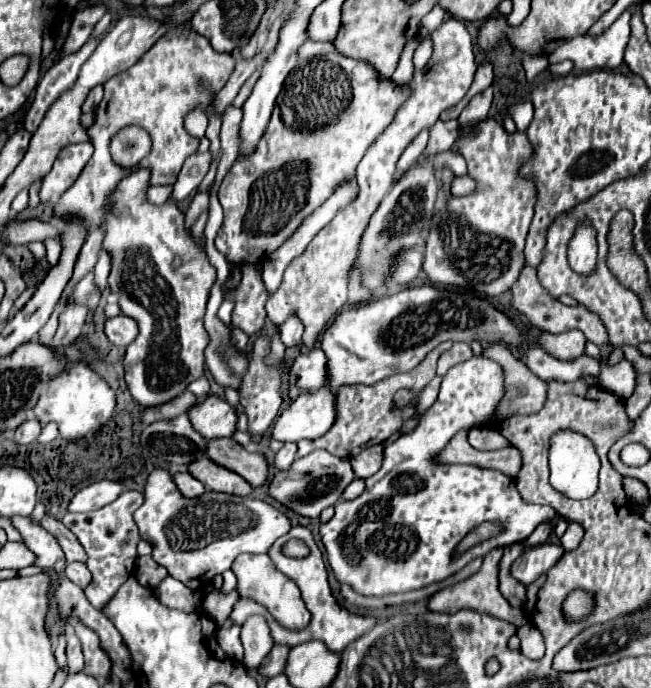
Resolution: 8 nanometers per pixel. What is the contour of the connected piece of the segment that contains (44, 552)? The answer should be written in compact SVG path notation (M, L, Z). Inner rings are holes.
M12 517L12 525L20 531L22 543L36 555L36 567L62 573L66 559L60 545L40 525L32 525L30 517Z

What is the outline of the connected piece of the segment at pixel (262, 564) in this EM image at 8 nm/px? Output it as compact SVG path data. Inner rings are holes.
M246 553L238 555L234 565L232 565L232 571L238 577L240 597L250 597L256 603L264 605L274 615L274 619L290 631L306 629L306 625L310 623L310 613L304 607L304 601L300 599L298 587L286 575L282 575L280 571L274 569L268 555L246 555ZM276 613L284 613L284 615L276 615Z

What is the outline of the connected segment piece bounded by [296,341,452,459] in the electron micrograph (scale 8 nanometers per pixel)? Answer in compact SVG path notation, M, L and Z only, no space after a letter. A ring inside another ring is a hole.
M444 341L440 343L436 349L432 349L424 361L414 367L412 371L408 373L398 373L398 375L392 375L392 377L386 377L382 381L378 381L376 385L372 387L366 387L366 385L352 385L352 387L342 387L338 389L338 395L336 395L336 421L334 425L328 429L326 435L322 435L320 439L314 439L314 441L298 441L298 451L296 451L296 457L302 457L302 455L308 455L312 453L314 449L324 449L336 457L356 457L362 449L370 447L370 445L378 445L378 443L384 443L392 433L400 431L400 427L404 425L404 421L408 421L414 411L410 407L402 409L402 407L396 407L394 405L394 395L396 391L400 389L408 389L408 391L414 391L414 393L420 393L428 381L436 375L436 361L438 357L450 349L450 341Z

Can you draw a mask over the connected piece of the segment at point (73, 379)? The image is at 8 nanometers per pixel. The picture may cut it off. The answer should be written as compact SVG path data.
M86 363L70 365L66 375L60 375L54 379L54 383L50 383L48 391L40 397L40 401L34 407L38 421L42 421L40 425L54 421L58 425L60 437L70 443L88 439L94 431L100 431L108 423L108 419L114 415L114 411L116 411L114 389Z

